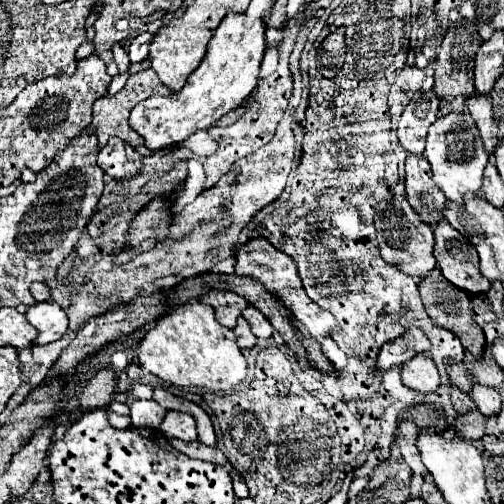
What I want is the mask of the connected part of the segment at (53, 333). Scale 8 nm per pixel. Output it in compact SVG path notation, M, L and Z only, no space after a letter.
M56 302L34 304L32 308L28 308L26 318L38 330L38 338L34 340L34 344L38 346L60 340L68 330L66 312Z

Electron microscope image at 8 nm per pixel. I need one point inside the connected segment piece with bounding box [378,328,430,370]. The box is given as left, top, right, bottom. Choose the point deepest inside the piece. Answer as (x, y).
(413, 341)

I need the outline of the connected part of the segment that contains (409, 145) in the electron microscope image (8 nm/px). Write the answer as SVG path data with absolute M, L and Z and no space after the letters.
M428 90L428 92L416 92L408 106L404 108L400 122L398 122L398 138L400 144L410 152L410 154L422 154L424 152L424 142L430 124L438 118L438 96Z

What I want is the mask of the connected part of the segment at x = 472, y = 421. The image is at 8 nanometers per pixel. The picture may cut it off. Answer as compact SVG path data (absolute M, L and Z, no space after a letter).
M470 410L470 412L462 414L462 416L458 416L454 428L456 428L458 436L464 434L464 430L466 430L466 436L464 436L466 440L478 440L478 438L484 436L484 424L486 424L486 420L488 418L482 416L478 410Z

